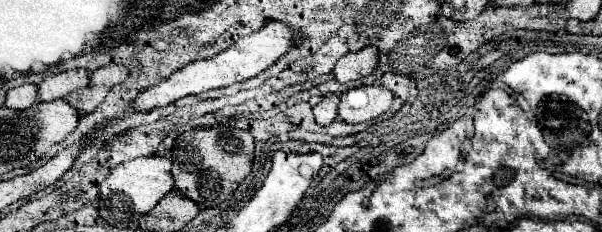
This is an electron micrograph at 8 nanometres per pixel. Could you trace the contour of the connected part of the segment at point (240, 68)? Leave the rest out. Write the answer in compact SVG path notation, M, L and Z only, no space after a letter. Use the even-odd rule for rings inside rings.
M268 21L256 33L250 33L248 37L242 37L242 41L232 43L226 51L222 51L210 59L192 61L186 67L172 73L170 77L162 79L158 85L144 89L142 93L138 93L138 97L134 99L134 103L130 105L128 111L152 111L156 107L170 105L176 99L182 99L186 95L198 95L198 93L204 93L210 89L220 89L220 87L228 87L228 85L234 85L240 81L248 81L252 77L256 77L258 73L262 73L264 69L272 67L282 55L286 55L290 49L294 49L302 39L304 39L304 35L300 33L300 29L290 27L282 21Z

